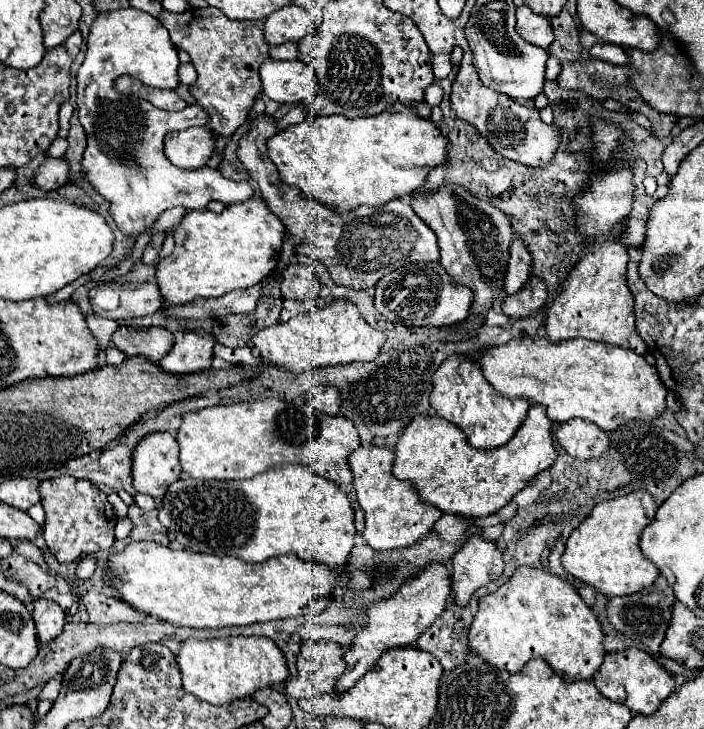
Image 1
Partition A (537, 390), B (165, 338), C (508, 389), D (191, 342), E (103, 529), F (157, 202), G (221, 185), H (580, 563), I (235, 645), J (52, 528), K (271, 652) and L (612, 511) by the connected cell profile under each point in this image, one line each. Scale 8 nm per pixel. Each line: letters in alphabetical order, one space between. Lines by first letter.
A C
B
D
E J
F G
H L
I K

